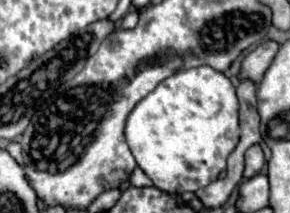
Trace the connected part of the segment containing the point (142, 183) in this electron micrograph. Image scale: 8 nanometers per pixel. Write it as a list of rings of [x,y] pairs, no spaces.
[[[136,167],[136,169],[130,173],[130,183],[132,183],[134,187],[148,187],[148,185],[152,185],[152,181],[146,177],[146,173],[144,173],[140,167]]]

